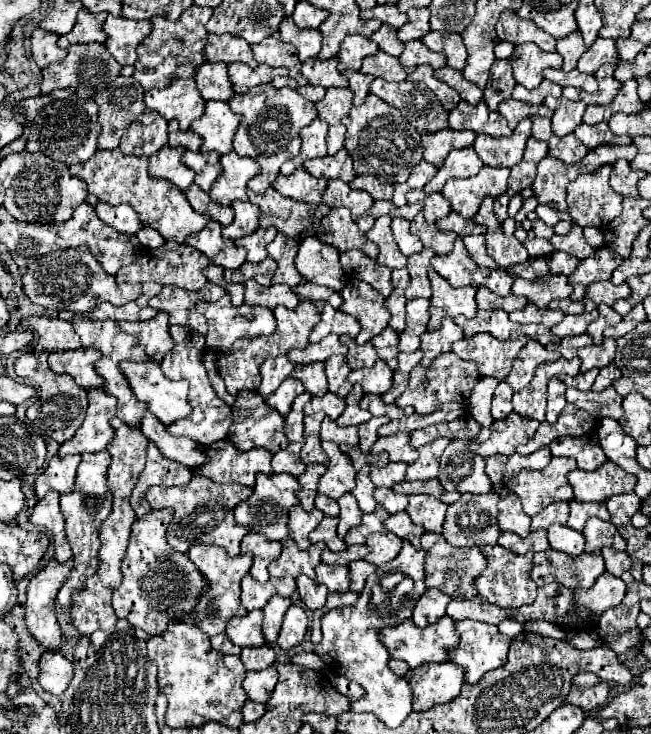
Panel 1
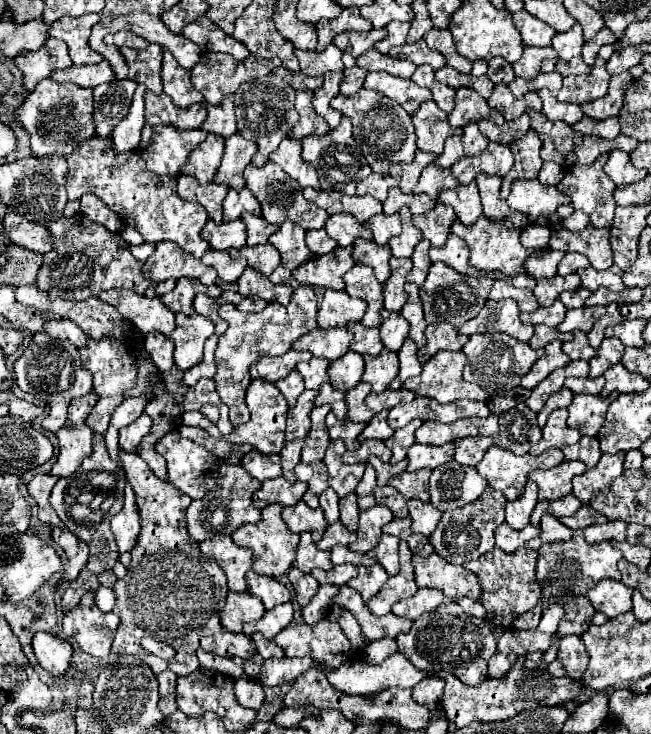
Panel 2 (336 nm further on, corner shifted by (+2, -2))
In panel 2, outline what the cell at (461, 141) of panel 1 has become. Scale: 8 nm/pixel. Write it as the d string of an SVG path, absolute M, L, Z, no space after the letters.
M428 100L420 106L420 110L412 116L416 126L416 144L424 152L432 152L436 156L442 154L444 142L450 136L460 136L462 128L450 128L448 114L442 112L434 100Z

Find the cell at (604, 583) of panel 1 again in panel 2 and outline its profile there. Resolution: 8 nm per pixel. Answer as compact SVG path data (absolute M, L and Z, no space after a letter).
M604 578L588 590L588 600L598 612L606 614L608 618L614 618L632 610L632 588L624 586L622 582Z

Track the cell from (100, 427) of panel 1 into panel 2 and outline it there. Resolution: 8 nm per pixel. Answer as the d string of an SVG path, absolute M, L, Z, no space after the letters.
M88 338L88 346L80 348L78 352L80 352L82 368L90 370L92 376L94 376L94 392L98 394L98 402L92 408L92 412L88 414L86 424L94 432L104 434L106 428L108 428L108 424L110 424L110 418L112 418L116 406L124 400L122 392L126 388L130 388L130 384L134 384L134 358L116 340L100 340L100 342L96 342L96 340Z

